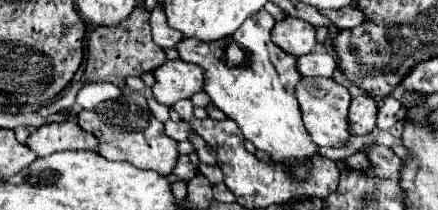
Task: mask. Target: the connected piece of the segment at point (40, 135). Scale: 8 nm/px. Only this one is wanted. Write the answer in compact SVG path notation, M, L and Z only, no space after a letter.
M75 121L65 123L45 123L39 129L35 129L25 145L33 149L39 157L67 151L67 149L91 149L95 151L99 141L95 135L85 133Z

